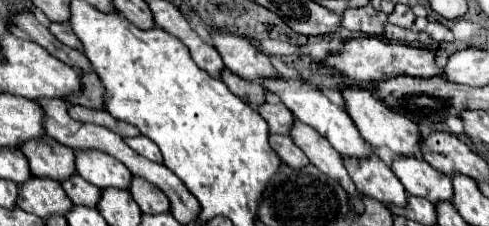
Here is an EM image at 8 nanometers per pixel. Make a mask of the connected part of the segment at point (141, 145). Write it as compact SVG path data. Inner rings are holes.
M140 135L140 137L132 137L132 139L124 139L128 143L128 147L132 147L136 153L148 157L154 163L162 163L162 153L158 149L158 145L154 141L150 141L148 137Z

